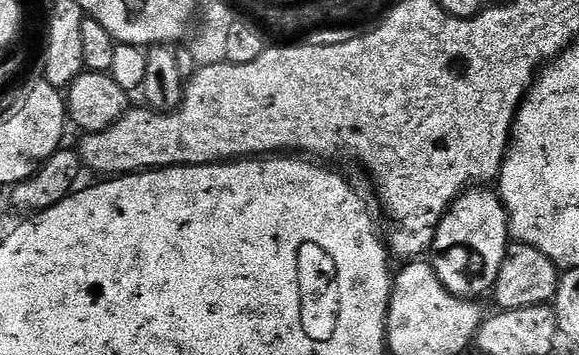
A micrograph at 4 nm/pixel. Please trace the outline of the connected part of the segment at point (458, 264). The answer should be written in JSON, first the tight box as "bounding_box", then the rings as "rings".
{"bounding_box":[427,187,511,299],"rings":[[[485,187],[480,191],[466,191],[454,201],[439,227],[435,231],[433,246],[427,254],[428,264],[433,266],[441,286],[451,295],[466,299],[481,299],[481,296],[492,294],[495,279],[499,279],[499,267],[503,267],[505,252],[511,244],[509,232],[509,213],[505,210],[500,196],[492,193],[492,188]]]}

